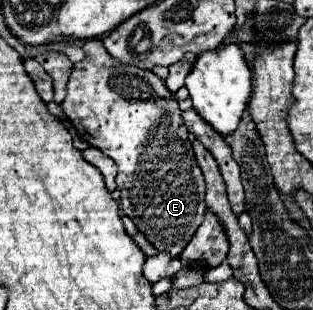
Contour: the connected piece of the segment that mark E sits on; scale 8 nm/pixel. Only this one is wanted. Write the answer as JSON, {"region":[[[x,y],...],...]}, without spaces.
{"region":[[[100,39],[80,41],[86,57],[74,63],[70,71],[70,81],[66,85],[66,99],[60,103],[64,115],[72,121],[78,135],[92,147],[100,149],[118,165],[116,185],[120,191],[120,207],[128,215],[140,233],[158,249],[168,251],[178,257],[190,237],[202,223],[206,203],[204,203],[204,177],[196,163],[192,143],[188,139],[186,125],[182,121],[182,111],[178,99],[166,87],[166,83],[152,71],[138,69],[136,65],[122,65],[114,61]]]}

